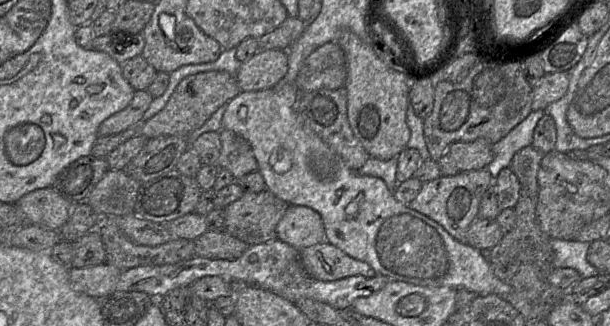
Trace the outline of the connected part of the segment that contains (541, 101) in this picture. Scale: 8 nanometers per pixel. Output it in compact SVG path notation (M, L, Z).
M568 72L546 73L532 88L532 111L545 109L550 103L561 99L567 92L569 86Z

